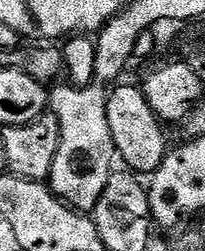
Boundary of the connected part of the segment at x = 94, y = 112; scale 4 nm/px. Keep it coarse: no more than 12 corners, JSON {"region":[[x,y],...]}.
{"region":[[49,90],[60,123],[48,184],[93,211],[116,153],[107,94]]}

